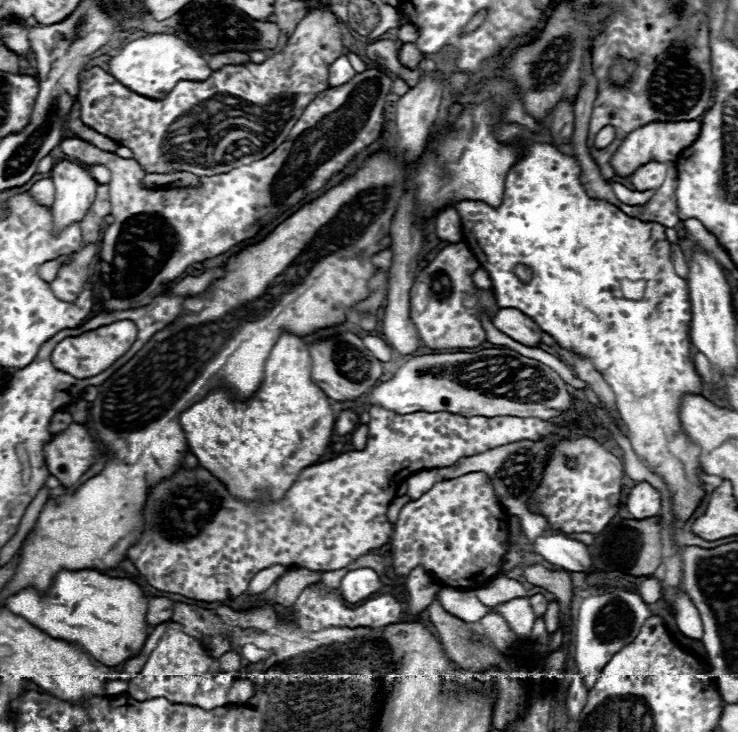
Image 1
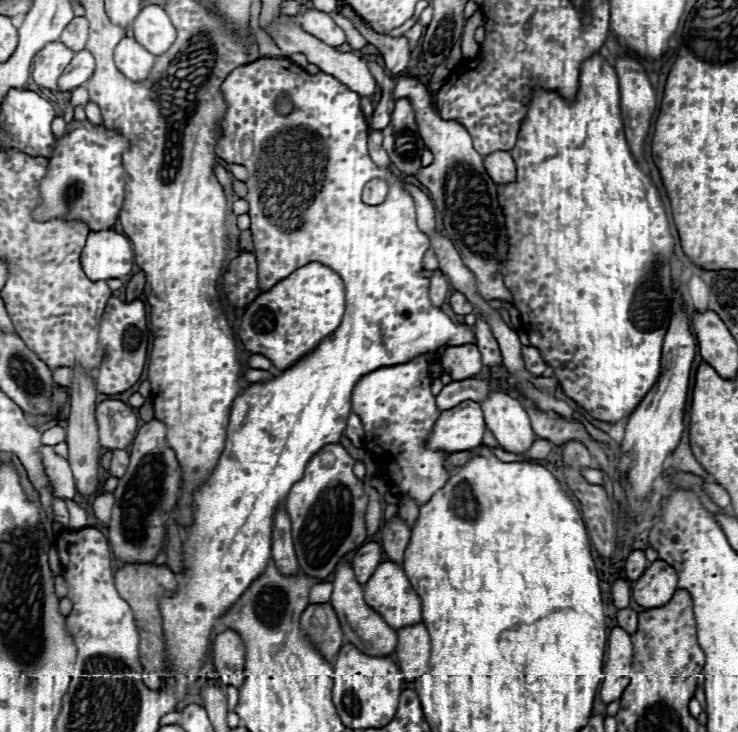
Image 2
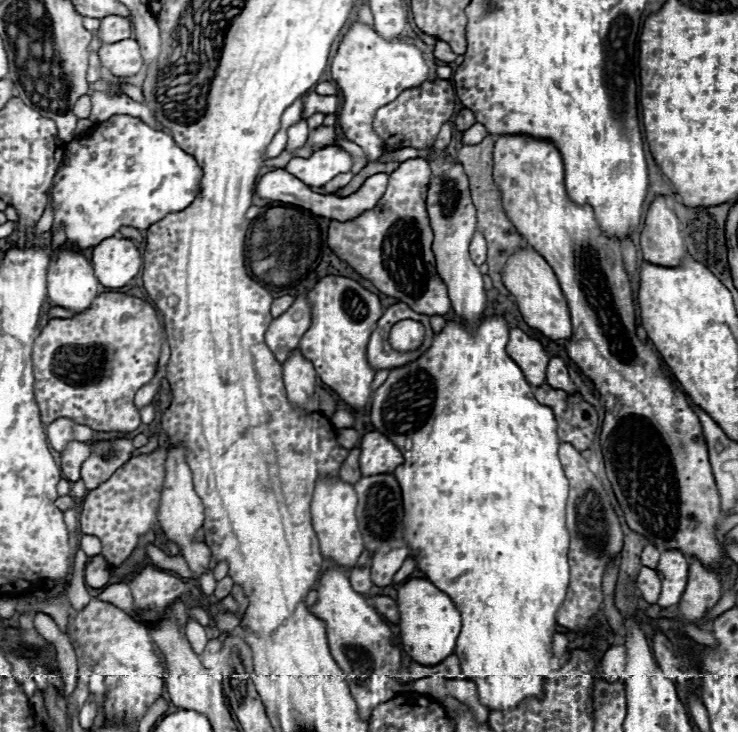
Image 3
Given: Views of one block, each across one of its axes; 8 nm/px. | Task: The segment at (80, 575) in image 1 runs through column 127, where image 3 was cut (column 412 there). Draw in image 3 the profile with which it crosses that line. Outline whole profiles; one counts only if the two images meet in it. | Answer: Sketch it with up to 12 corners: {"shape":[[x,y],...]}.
{"shape":[[428,580],[398,590],[400,642],[422,666],[454,652],[462,622]]}

